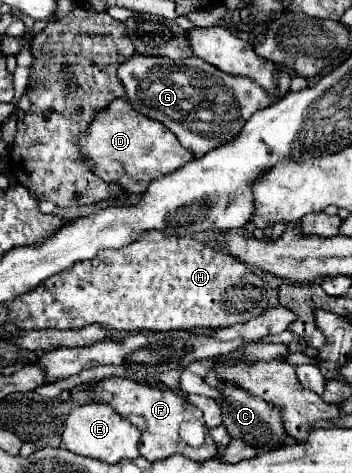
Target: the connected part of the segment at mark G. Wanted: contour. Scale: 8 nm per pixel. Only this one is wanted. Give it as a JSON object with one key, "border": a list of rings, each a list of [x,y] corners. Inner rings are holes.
{"border":[[[133,54],[117,68],[117,76],[131,106],[141,116],[167,126],[179,138],[181,146],[189,148],[195,158],[201,158],[209,150],[227,144],[239,134],[239,130],[255,112],[271,106],[289,92],[291,76],[283,70],[277,74],[275,92],[265,92],[259,84],[255,84],[255,80],[225,74],[197,56],[187,56],[185,60],[189,60],[189,66],[167,56]]]}

